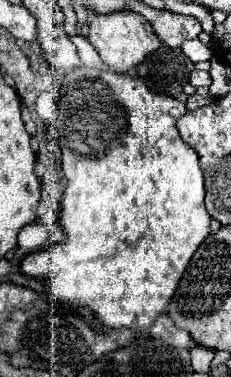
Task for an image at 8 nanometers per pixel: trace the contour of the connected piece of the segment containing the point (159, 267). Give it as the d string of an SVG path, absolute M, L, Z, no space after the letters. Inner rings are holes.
M78 66L72 72L66 74L64 84L60 88L60 100L58 100L58 118L56 118L56 130L58 130L58 140L62 148L62 172L66 176L66 188L62 194L62 210L60 210L60 224L64 232L64 242L58 242L50 248L44 248L27 255L22 263L22 271L35 278L50 278L52 290L48 296L56 304L64 306L88 306L100 320L102 324L108 324L112 328L148 328L158 314L166 312L170 298L174 296L176 284L180 282L180 276L184 274L184 268L188 266L188 260L200 246L200 242L210 234L210 214L204 208L204 174L200 168L198 154L192 152L190 144L186 144L178 130L176 130L176 120L184 116L186 104L180 102L178 98L156 94L144 86L144 80L140 76L130 76L126 72L112 72L112 70L96 70L96 68L86 68Z

